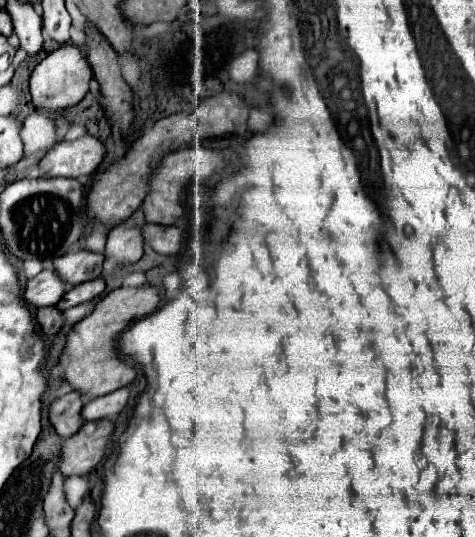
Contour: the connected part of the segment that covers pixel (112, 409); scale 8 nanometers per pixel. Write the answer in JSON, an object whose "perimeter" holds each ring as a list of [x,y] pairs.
{"perimeter":[[[119,388],[115,392],[111,392],[109,396],[99,396],[99,398],[93,398],[89,400],[81,414],[83,414],[83,420],[103,420],[103,418],[113,418],[117,416],[125,404],[127,404],[127,398],[129,398],[129,390],[127,388]]]}

